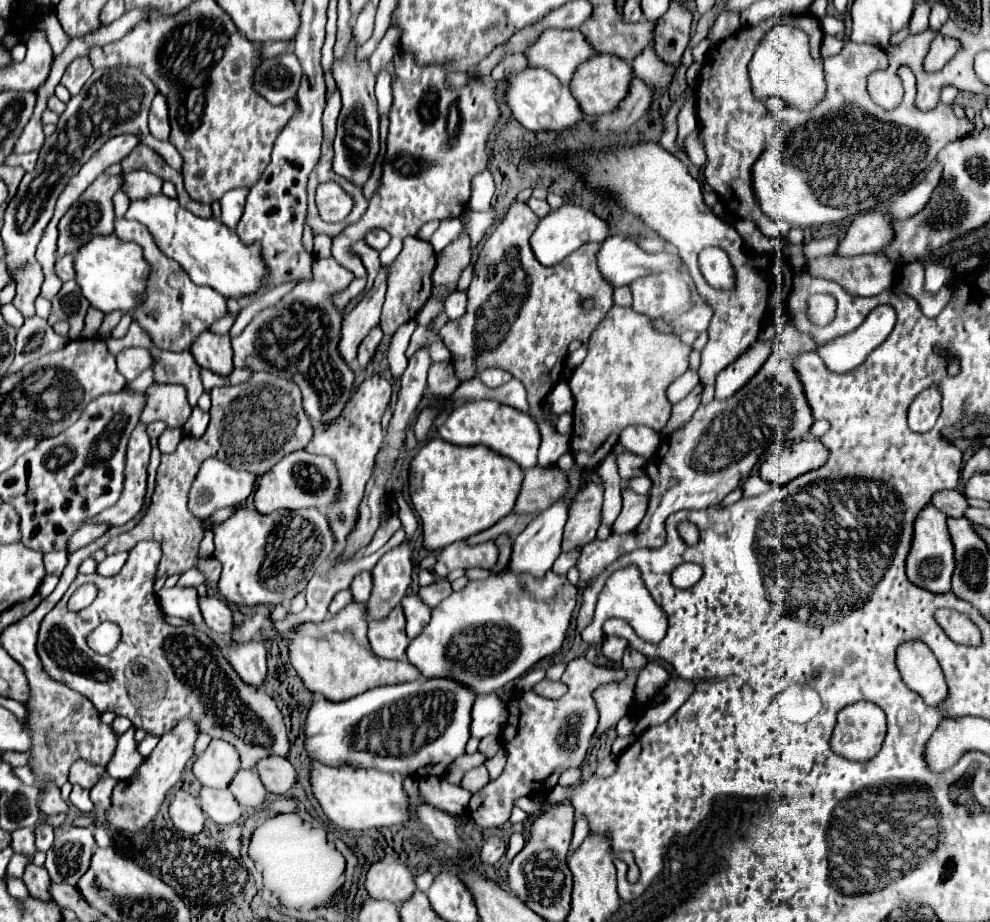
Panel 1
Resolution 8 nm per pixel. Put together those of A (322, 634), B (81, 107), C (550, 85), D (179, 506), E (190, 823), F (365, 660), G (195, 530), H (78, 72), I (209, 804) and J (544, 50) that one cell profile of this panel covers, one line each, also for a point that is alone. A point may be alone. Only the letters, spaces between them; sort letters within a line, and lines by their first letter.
A F
B
C
D G
E
H
I
J

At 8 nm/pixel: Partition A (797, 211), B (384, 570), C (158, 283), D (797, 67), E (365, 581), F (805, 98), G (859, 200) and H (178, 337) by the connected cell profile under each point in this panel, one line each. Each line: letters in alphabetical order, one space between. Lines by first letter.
A G
B
C H
D F
E

